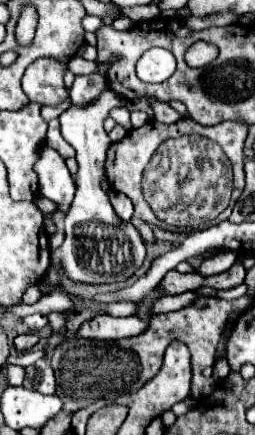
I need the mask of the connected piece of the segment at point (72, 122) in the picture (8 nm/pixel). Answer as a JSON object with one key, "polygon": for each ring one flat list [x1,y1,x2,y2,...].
{"polygon":[[104,89,96,101,90,101,84,107,70,105,58,119,62,137,76,149,78,173,76,173,76,195,64,217,66,239,62,247,52,251,52,261,58,261,66,277,78,283,116,283,130,279,146,259,146,245,140,237,140,231,126,221,120,221,110,205,108,195,100,187,100,179,104,175,104,159,108,145,112,143,108,133,104,131,104,119,108,117,112,107,126,105,124,97,112,93,112,89]]}

